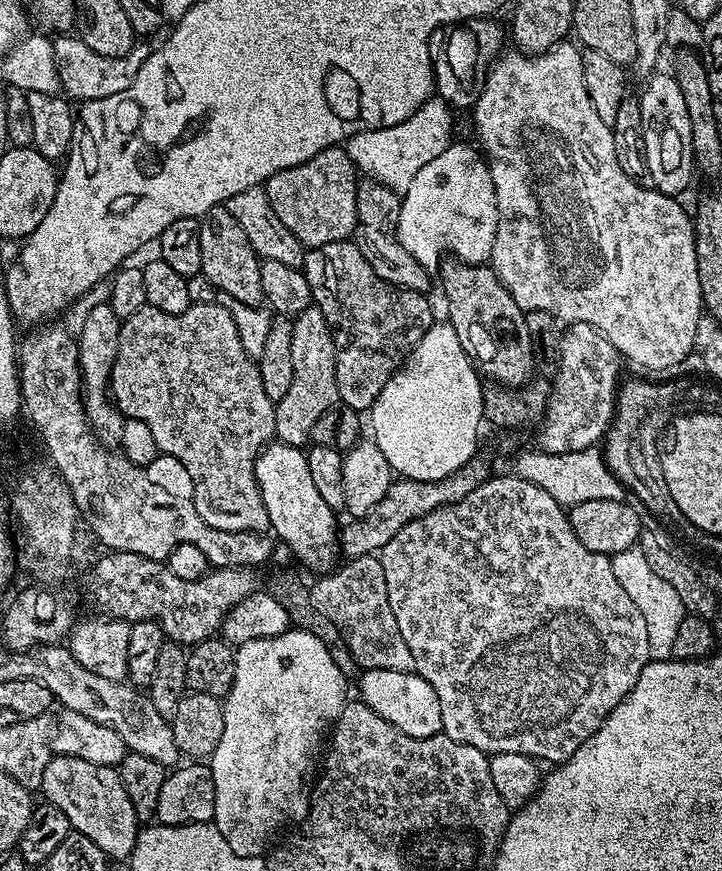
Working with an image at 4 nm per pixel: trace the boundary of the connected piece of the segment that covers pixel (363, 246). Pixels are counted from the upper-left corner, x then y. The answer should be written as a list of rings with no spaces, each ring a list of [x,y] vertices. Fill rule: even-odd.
[[[364,178],[356,186],[356,231],[354,243],[358,250],[374,266],[374,274],[399,288],[427,293],[432,280],[429,269],[424,268],[402,246],[396,236],[396,223],[400,213],[401,197],[385,184],[379,184],[375,178]]]

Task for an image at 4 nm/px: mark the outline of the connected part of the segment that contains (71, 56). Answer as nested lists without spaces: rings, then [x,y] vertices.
[[[72,34],[57,35],[52,49],[56,55],[56,73],[60,75],[61,89],[76,102],[110,98],[110,94],[118,94],[129,88],[138,70],[142,70],[142,62],[146,62],[149,53],[147,47],[137,46],[124,56],[110,58],[102,54],[94,54],[94,50],[90,50],[90,46],[86,46],[84,40]]]

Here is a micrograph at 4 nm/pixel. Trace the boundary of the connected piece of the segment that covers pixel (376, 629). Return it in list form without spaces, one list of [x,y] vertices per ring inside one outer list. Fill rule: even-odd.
[[[379,555],[359,556],[344,562],[340,569],[321,575],[317,584],[311,585],[312,601],[322,614],[326,614],[338,626],[350,654],[361,669],[381,668],[382,670],[398,670],[399,672],[415,672],[414,654],[410,654],[410,646],[406,646],[406,638],[402,638],[402,630],[398,630],[398,622],[394,618],[394,610],[390,610],[390,598],[386,590],[386,574],[382,570]]]

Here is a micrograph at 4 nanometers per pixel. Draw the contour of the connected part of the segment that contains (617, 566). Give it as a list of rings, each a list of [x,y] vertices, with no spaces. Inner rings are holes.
[[[639,546],[622,550],[610,559],[618,583],[633,600],[634,606],[638,606],[638,611],[646,622],[646,638],[650,638],[651,659],[669,659],[674,650],[674,642],[678,638],[678,626],[682,626],[682,618],[686,614],[682,598],[678,598],[678,590],[674,590],[674,586],[670,586],[670,582],[664,581],[659,574],[654,574],[650,562],[646,562],[646,554],[642,554]]]

